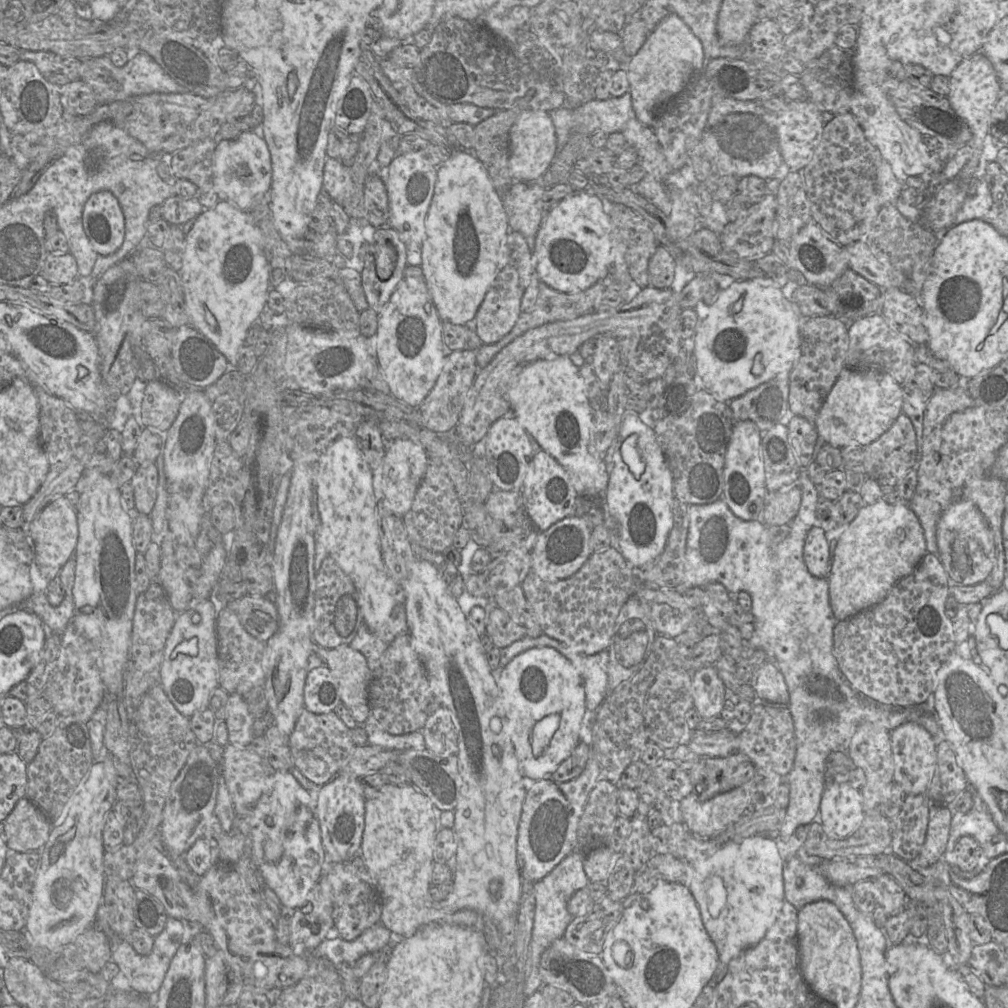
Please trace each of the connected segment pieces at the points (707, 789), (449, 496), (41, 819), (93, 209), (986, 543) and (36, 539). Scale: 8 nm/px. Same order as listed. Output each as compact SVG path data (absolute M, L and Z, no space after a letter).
M735 752L726 757L701 757L689 776L692 793L707 801L757 778L757 770L744 754Z
M428 463L410 510L402 517L410 542L436 553L452 545L453 537L463 524L463 505L454 484L443 468Z
M26 797L16 803L3 824L10 852L39 852L39 855L52 827L45 814Z
M101 190L89 196L82 212L84 232L98 255L117 251L125 236L125 221L114 194Z
M969 500L952 503L941 515L937 526L938 557L951 584L975 585L986 581L993 567L993 534L989 525Z
M58 496L46 504L29 525L28 538L32 544L35 562L47 580L58 577L61 568L75 552L78 526L77 513L65 496Z

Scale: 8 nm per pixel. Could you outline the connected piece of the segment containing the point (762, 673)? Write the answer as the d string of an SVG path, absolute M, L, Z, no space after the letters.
M770 661L763 663L756 671L750 683L758 701L778 705L789 704L789 692L781 671Z

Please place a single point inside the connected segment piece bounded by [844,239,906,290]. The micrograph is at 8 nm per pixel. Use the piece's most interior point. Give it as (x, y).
(861, 259)

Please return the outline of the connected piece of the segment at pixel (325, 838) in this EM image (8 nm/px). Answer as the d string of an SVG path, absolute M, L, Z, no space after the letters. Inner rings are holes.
M339 772L319 787L316 814L322 845L331 863L349 862L358 855L365 827L365 803L359 777L352 774Z

